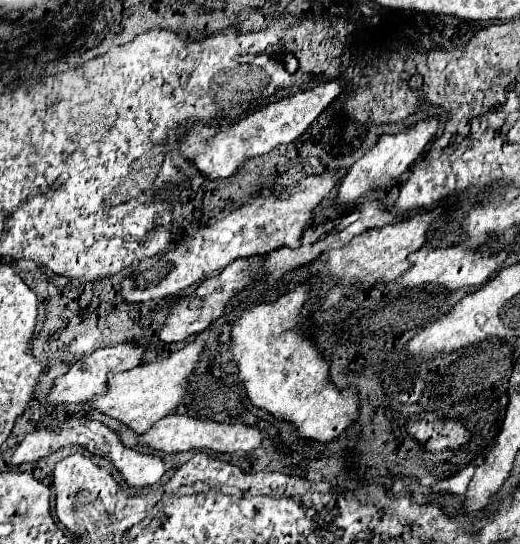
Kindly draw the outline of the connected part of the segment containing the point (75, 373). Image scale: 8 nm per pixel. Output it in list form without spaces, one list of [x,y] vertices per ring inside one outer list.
[[[126,341],[126,343],[120,343],[116,347],[96,349],[92,355],[82,357],[80,361],[72,363],[64,375],[54,379],[54,385],[52,385],[50,395],[46,399],[46,409],[54,409],[54,407],[66,405],[66,403],[84,403],[94,393],[102,393],[102,389],[106,389],[106,375],[134,369],[140,363],[142,353],[144,353],[144,349],[136,341]]]

